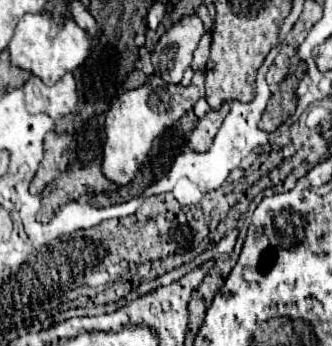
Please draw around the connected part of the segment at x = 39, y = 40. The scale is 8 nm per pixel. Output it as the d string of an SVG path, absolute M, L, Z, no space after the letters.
M44 13L24 15L18 21L14 37L8 45L10 63L14 67L20 67L20 69L30 71L32 75L40 77L42 83L46 83L46 85L54 85L66 71L74 71L76 67L80 67L86 61L88 51L90 51L90 39L88 39L86 31L80 29L72 19L64 19L64 25L58 27L58 35L54 39L50 39L50 31L52 31L50 15L44 15Z

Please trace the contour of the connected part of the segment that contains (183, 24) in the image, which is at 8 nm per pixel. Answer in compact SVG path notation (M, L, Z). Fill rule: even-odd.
M198 15L184 17L172 25L158 41L152 53L154 73L166 83L180 83L184 71L192 63L192 53L204 35L204 23Z

